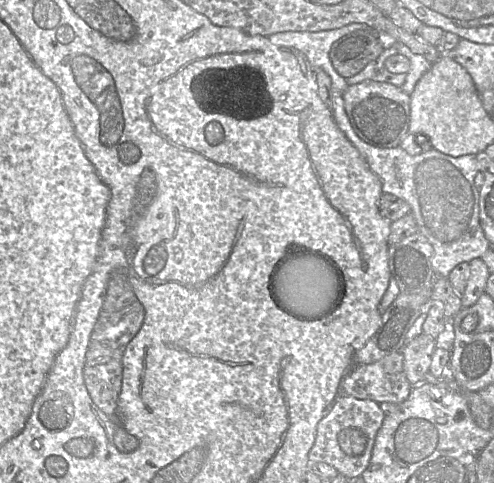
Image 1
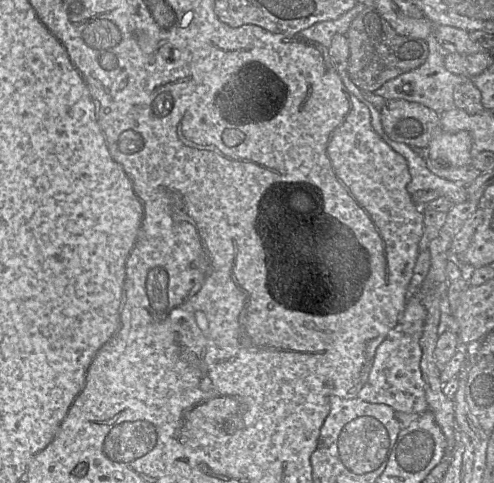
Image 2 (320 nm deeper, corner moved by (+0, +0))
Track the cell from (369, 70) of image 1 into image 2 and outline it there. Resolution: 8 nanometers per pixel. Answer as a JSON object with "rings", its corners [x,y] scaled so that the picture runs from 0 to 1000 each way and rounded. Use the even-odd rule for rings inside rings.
{"rings":[[[872,68],[860,83],[868,101],[862,126],[846,141],[779,170],[757,193],[781,207],[816,205],[850,213],[891,236],[923,224],[917,186],[927,172],[939,166],[941,157],[913,151],[903,143],[899,128],[907,108],[889,91],[879,68]],[[820,174],[830,174],[832,186],[816,186]]]}

